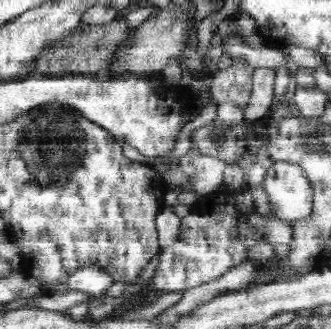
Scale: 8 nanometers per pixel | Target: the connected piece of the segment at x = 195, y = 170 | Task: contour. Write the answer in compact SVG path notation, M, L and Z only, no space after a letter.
M190 150L180 158L179 166L193 185L191 192L198 195L220 192L224 184L225 160L210 155L199 155L197 151Z

